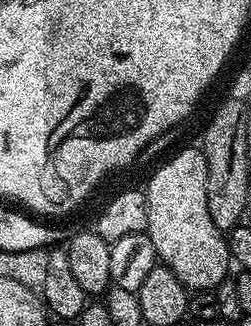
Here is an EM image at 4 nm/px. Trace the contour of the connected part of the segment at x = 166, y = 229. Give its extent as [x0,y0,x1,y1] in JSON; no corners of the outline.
[145,148,233,291]

